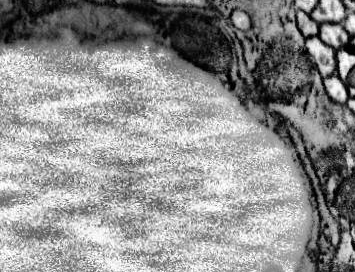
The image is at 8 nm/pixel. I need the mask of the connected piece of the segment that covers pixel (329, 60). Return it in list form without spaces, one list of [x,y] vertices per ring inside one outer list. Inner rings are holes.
[[[320,37],[306,39],[306,53],[314,61],[314,65],[322,77],[328,77],[336,71],[336,53],[332,47],[322,43]]]

